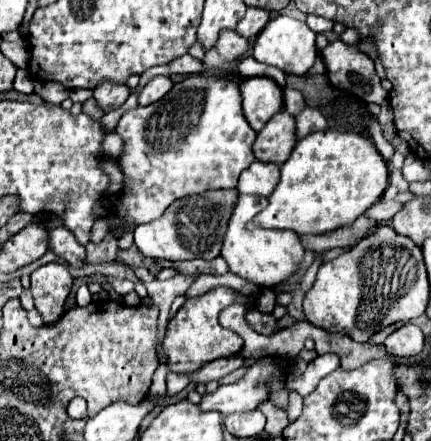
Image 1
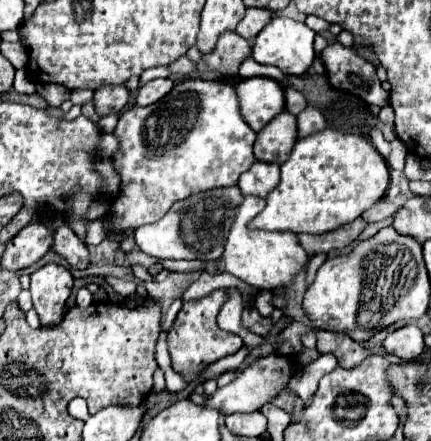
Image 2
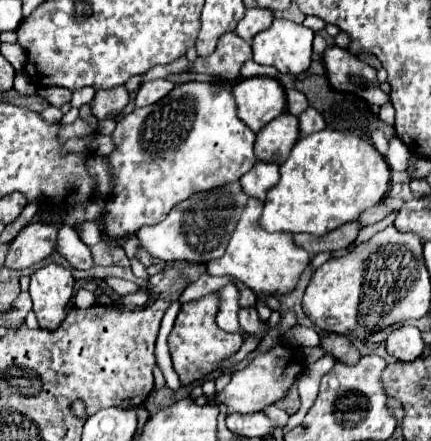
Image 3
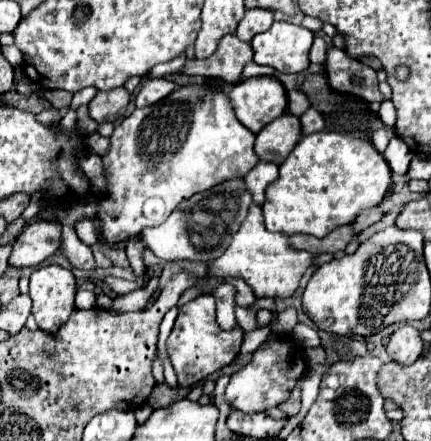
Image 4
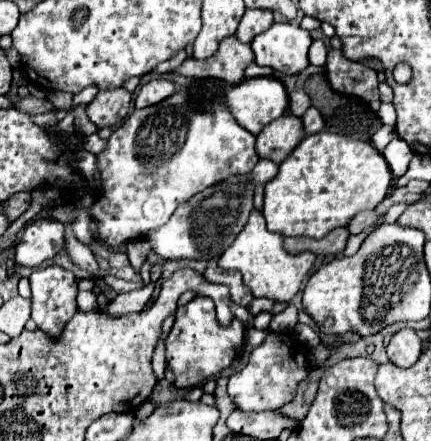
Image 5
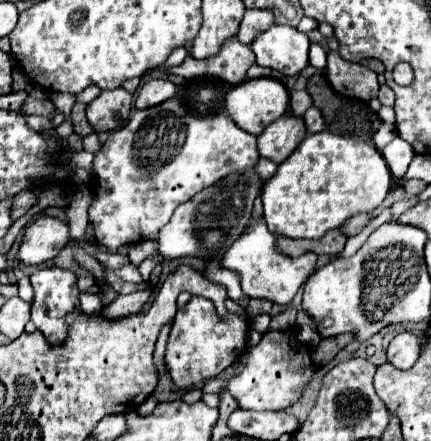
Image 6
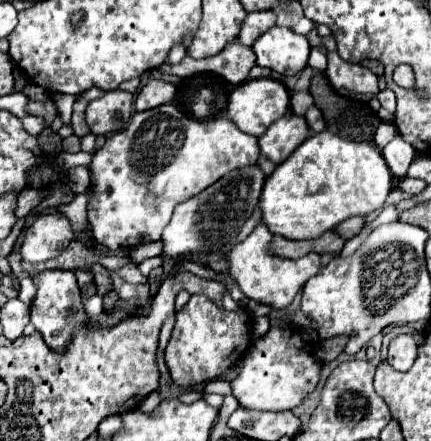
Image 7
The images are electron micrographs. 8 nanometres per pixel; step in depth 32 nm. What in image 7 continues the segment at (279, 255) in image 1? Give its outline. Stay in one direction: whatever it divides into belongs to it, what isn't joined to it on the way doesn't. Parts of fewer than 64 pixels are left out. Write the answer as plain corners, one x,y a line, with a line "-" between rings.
260,222
242,242
238,242
230,248
230,252
226,254
226,262
228,262
230,274
236,278
240,290
248,298
270,304
272,308
286,308
294,300
294,296
302,288
302,284
308,278
312,278
316,272
320,272
320,256
306,254
300,260
290,260
290,258
272,254
270,244
272,244
272,234
266,228
266,224

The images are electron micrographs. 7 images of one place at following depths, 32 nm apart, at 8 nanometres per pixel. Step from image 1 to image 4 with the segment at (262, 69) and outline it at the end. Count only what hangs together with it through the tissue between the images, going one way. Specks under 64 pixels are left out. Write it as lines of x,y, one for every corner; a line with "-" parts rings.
256,62
246,64
244,72
242,72
244,78
252,78
252,76
274,76
274,74
276,74
274,68
270,68
270,66
258,66

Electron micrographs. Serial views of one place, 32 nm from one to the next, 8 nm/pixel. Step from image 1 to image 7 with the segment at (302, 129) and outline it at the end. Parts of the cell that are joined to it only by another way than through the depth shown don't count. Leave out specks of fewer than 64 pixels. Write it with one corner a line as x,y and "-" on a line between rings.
316,106
308,108
308,112
306,112
304,118
306,118
308,128
310,128
312,132
320,132
320,130
324,130
324,118
322,118
322,112
320,112

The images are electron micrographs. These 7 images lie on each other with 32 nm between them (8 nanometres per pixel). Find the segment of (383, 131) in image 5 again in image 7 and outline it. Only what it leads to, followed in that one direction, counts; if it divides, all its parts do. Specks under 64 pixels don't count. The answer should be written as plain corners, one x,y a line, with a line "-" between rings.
382,122
380,126
378,126
378,130
376,130
376,136
374,136
374,142
376,142
376,146
382,150
394,136
396,136
398,132
396,132
396,126
394,124
388,124
388,122

